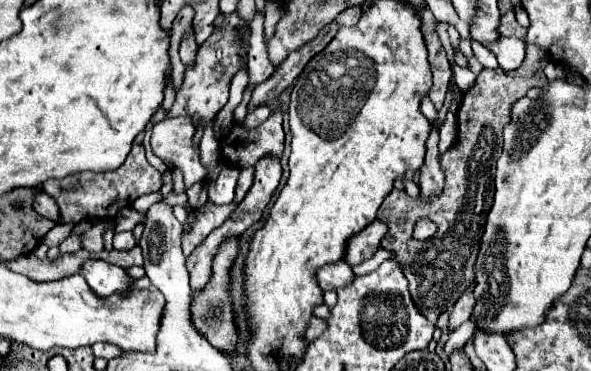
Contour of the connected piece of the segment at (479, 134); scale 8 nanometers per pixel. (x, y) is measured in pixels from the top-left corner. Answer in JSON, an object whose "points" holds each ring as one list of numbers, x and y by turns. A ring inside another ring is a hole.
{"points":[[529,45,525,61,519,69,483,69,477,75,475,85,463,93,457,113,457,141,441,155,445,171,445,189,441,197,421,203,419,199,405,195,405,191,393,189,377,211,377,219,389,227,381,247,395,251,395,259,401,263,409,281,413,301,431,323,435,323,443,311,453,309,459,295,463,295,473,283,473,265,485,231,485,213,493,203,493,167,501,157,501,131,509,123,513,103,519,101,531,87,547,85,547,77,543,75,545,65,547,51,537,45],[421,217,427,217,437,225,437,233,425,241,413,239,413,227]]}

